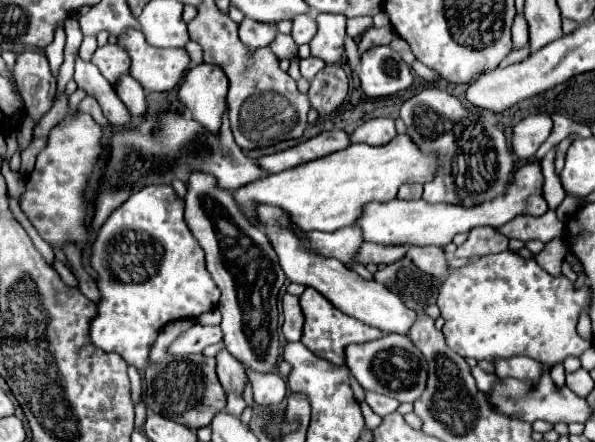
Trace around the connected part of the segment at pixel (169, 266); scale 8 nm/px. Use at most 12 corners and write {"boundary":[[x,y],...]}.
{"boundary":[[170,185],[92,243],[90,339],[136,369],[220,289]]}

